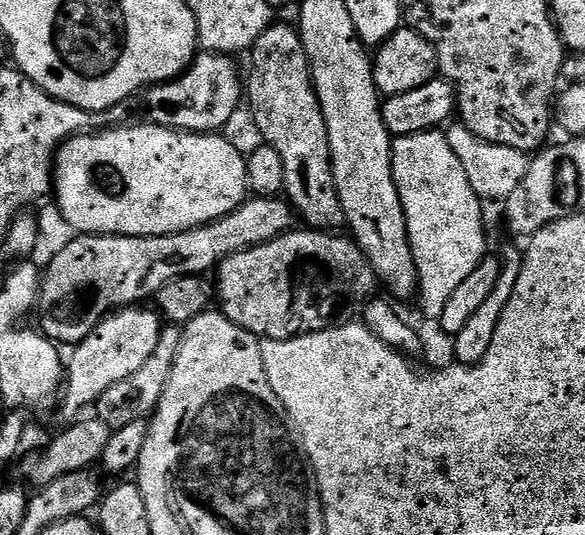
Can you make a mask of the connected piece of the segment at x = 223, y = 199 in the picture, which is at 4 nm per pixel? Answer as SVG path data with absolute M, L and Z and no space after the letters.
M145 123L146 125L124 125L121 129L101 128L99 131L85 131L75 137L69 137L56 151L54 158L54 199L59 206L66 222L80 235L103 235L112 233L115 237L161 237L171 233L181 233L187 229L197 229L200 225L209 225L233 213L238 206L244 204L249 196L248 163L245 154L239 153L219 132L181 132L179 129L168 128L167 125Z

